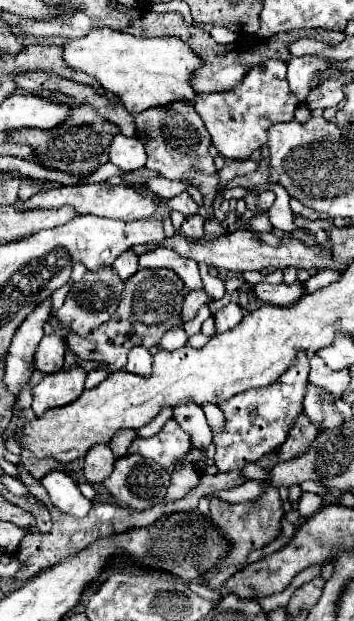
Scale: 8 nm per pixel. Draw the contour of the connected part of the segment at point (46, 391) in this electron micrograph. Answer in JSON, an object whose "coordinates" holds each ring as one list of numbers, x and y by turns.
{"coordinates":[[73,366,73,368,63,368,55,374,45,374,43,380,33,386,31,394,33,394,33,412,35,416,41,416,45,410,49,408,59,408,65,406,69,402,73,402,75,398,81,396,81,392,85,390,85,376,87,372,81,366]]}

